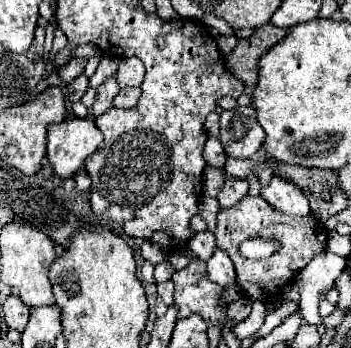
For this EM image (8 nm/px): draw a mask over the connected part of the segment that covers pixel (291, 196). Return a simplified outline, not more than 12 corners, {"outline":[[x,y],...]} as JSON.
{"outline":[[273,177],[261,197],[279,213],[305,217],[307,197]]}

